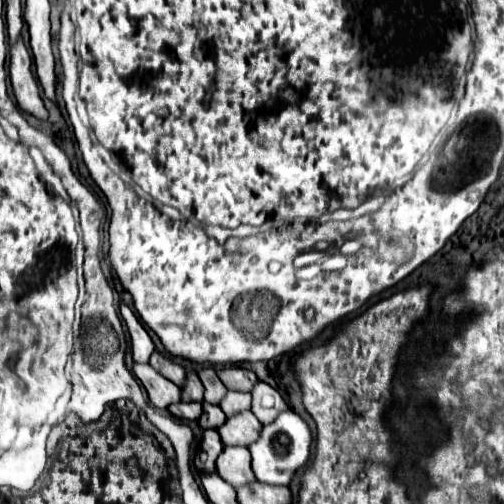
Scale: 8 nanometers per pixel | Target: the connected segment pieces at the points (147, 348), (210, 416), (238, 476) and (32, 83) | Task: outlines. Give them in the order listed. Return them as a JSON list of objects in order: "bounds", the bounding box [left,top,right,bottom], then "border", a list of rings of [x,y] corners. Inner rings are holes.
[{"bounds":[121,304,155,364],"border":[[[121,304],[121,314],[123,314],[123,318],[127,322],[127,328],[129,328],[129,334],[131,334],[133,360],[139,362],[139,364],[147,364],[153,350],[155,350],[155,344],[153,344],[151,336],[147,334],[145,326],[139,322],[139,318],[133,314],[133,310],[127,304]]]},{"bounds":[199,402,225,430],"border":[[[203,402],[203,416],[199,418],[199,426],[201,428],[213,428],[213,430],[217,430],[219,426],[223,426],[225,424],[225,414],[223,414],[223,410],[219,408],[219,406],[209,406],[207,402]]]},{"bounds":[217,446,257,488],"border":[[[225,446],[223,454],[217,458],[217,474],[225,478],[233,488],[245,486],[249,482],[257,482],[251,466],[249,466],[249,450],[239,446]]]},{"bounds":[9,40,49,122],"border":[[[17,40],[17,44],[11,46],[9,78],[11,78],[11,86],[13,86],[17,106],[23,112],[35,116],[37,120],[47,122],[49,112],[45,110],[45,104],[39,96],[39,84],[31,72],[31,56],[29,56],[23,40]]]}]

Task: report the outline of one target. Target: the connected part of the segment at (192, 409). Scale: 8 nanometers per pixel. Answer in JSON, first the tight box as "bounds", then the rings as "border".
{"bounds":[169,402,201,420],"border":[[[179,402],[179,404],[173,404],[169,406],[169,412],[177,418],[183,418],[183,420],[197,420],[201,416],[201,404],[187,404],[187,402]]]}

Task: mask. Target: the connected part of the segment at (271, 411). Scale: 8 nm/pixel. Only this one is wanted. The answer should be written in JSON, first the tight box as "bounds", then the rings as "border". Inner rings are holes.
{"bounds":[251,382,289,424],"border":[[[259,382],[253,388],[251,394],[253,394],[253,408],[251,408],[251,412],[261,420],[261,424],[273,422],[281,410],[289,408],[285,404],[285,400],[281,398],[281,394],[275,388],[271,388],[269,384],[265,384],[265,382]]]}

